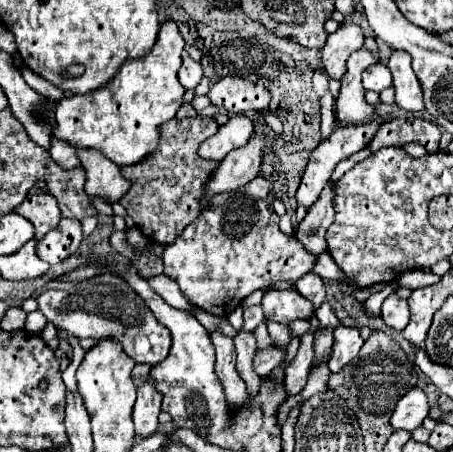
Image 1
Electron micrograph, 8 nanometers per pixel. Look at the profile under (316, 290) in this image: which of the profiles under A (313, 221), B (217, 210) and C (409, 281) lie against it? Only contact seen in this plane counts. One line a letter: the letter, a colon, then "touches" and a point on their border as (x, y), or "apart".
A: apart
B: touches (303, 275)
C: apart

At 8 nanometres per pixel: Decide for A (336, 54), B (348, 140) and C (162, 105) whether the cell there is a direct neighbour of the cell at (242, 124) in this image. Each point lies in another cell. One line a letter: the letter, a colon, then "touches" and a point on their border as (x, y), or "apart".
A: apart
B: apart
C: apart

